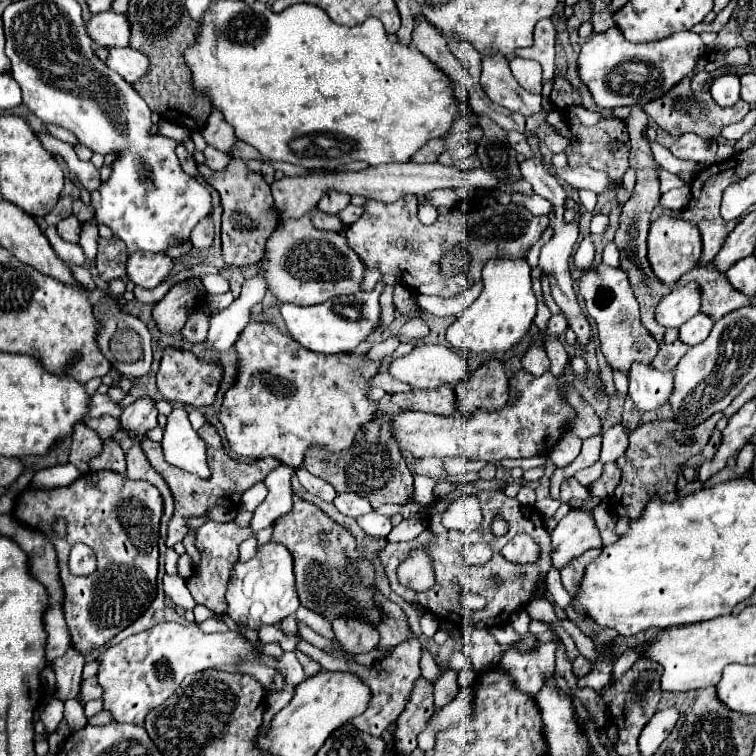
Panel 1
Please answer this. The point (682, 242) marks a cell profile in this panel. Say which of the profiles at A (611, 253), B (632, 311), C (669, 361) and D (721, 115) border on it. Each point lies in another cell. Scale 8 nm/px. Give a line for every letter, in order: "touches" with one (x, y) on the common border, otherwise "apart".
A: apart
B: apart
C: apart
D: apart

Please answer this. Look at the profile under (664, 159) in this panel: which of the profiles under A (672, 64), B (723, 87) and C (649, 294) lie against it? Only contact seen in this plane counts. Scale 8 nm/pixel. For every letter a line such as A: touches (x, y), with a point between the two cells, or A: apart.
A: apart
B: apart
C: touches (653, 156)

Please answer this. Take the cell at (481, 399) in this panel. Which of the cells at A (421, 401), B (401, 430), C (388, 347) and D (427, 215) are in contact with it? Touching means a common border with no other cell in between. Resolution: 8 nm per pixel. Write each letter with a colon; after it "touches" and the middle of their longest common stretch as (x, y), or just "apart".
A: touches (455, 399)
B: touches (491, 409)
C: apart
D: apart

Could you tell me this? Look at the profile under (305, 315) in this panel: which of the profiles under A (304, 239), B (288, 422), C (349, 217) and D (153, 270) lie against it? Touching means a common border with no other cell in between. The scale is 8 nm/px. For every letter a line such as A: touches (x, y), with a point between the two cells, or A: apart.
A: touches (322, 302)
B: touches (315, 351)
C: apart
D: apart

